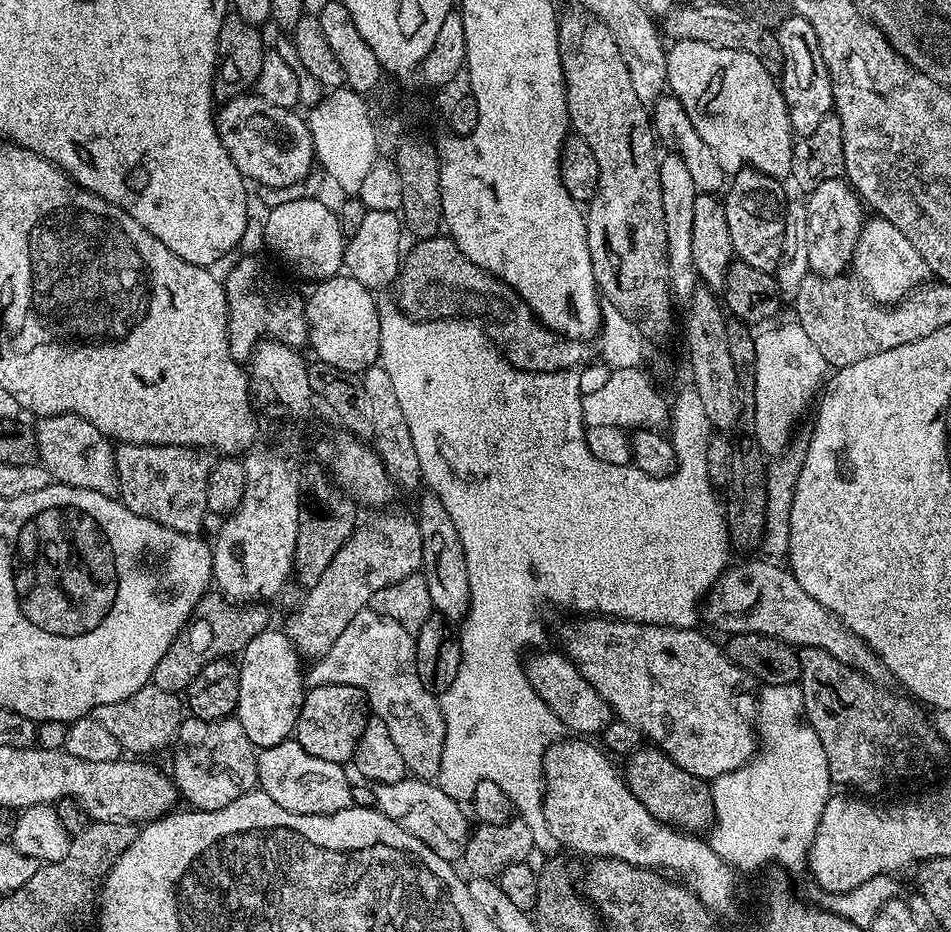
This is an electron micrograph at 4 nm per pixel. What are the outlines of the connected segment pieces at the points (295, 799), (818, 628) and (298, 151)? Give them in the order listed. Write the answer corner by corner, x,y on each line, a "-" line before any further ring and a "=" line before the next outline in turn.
294,738
259,749
256,758
259,791
270,794
270,798
274,798
274,802
278,802
282,810
298,814
325,816
353,807
352,784
344,771
339,764
314,758
314,754
306,754
306,750
302,750
302,746
=
759,559
748,560
745,564
733,563
725,568
702,601
703,623
705,620
713,624
723,634
756,632
760,636
778,638
797,650
821,648
826,650
826,654
834,654
838,662
877,682
889,675
888,668
877,658
876,651
858,638
858,634
851,632
833,612
826,610
822,602
814,602
814,598
798,586
798,578
794,578
791,570
779,563
=
255,94
236,96
233,100
223,101
219,105
215,117
220,141
222,146
226,146
234,166
238,166
240,173
249,181
257,180
258,183
265,184
265,189
271,190
288,188
291,184
299,184
309,179
307,176
312,172
312,164
314,166
317,163
315,144
308,129
307,119
298,113
299,111
291,108
270,106
266,98

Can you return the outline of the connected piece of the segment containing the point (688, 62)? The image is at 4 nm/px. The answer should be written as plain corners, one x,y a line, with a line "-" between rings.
678,40
675,41
674,47
671,49
668,58
668,88
671,95
678,98
678,102
682,102
682,106
686,110
686,114
690,118
690,122
694,126
694,130
698,130
698,134
702,134
702,142
706,142
706,146
710,146
710,150
714,150
714,158
718,158
718,166
722,166
725,174
735,174
742,168
756,168
759,172
766,173
767,176
784,178
792,171
792,145
794,143
794,133
790,126
790,118
786,110
786,102
784,95
780,92
780,86
777,77
766,70
766,66
758,58
754,58
754,54
746,54
738,50
726,50
718,46
710,46
706,42
698,42
697,40

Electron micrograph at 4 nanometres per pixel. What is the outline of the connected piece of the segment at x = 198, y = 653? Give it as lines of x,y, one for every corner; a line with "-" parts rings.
219,594
205,595
193,610
192,619
174,638
170,650
166,650
166,654
162,654
161,660
158,661
158,666
154,666
150,683
167,692
183,693
190,686
190,682
198,678
198,670
202,670
202,666
243,653
250,638
269,627
268,612
264,608
267,607
248,606
241,610
235,603
225,600

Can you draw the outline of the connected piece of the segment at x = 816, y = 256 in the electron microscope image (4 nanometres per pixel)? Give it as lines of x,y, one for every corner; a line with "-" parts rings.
847,179
827,180
807,193
810,269
815,275
836,278
851,265
854,246
864,228
866,208

